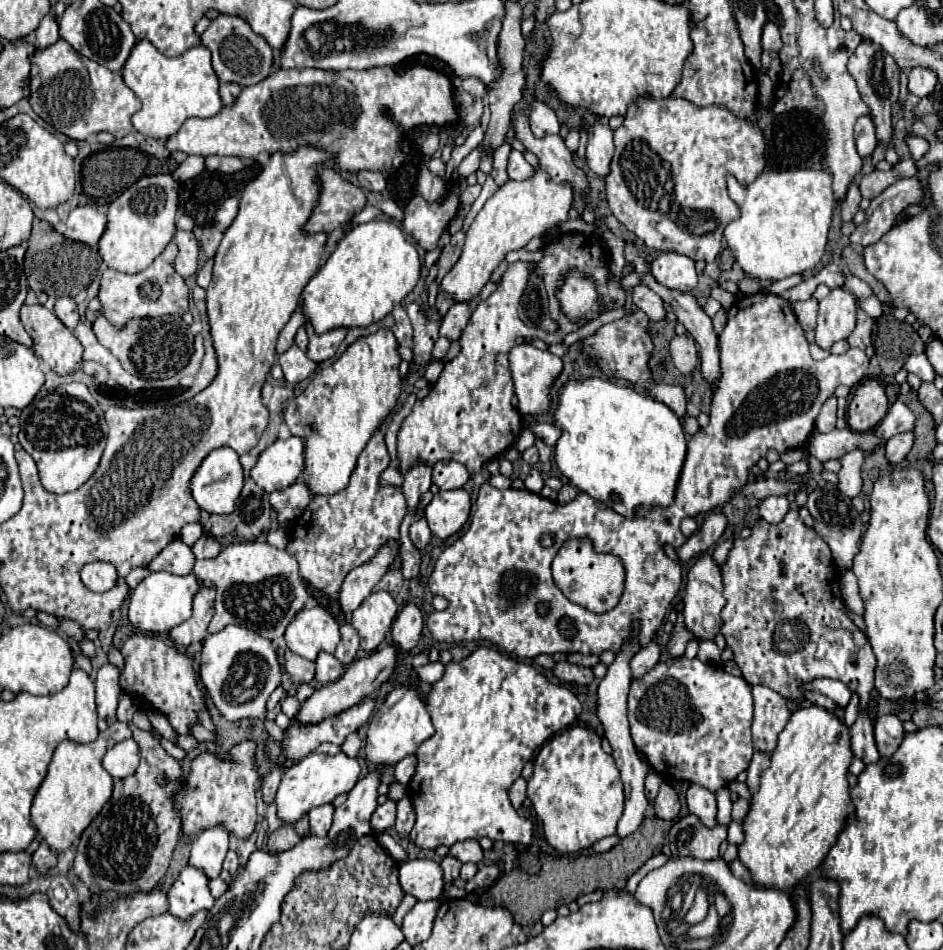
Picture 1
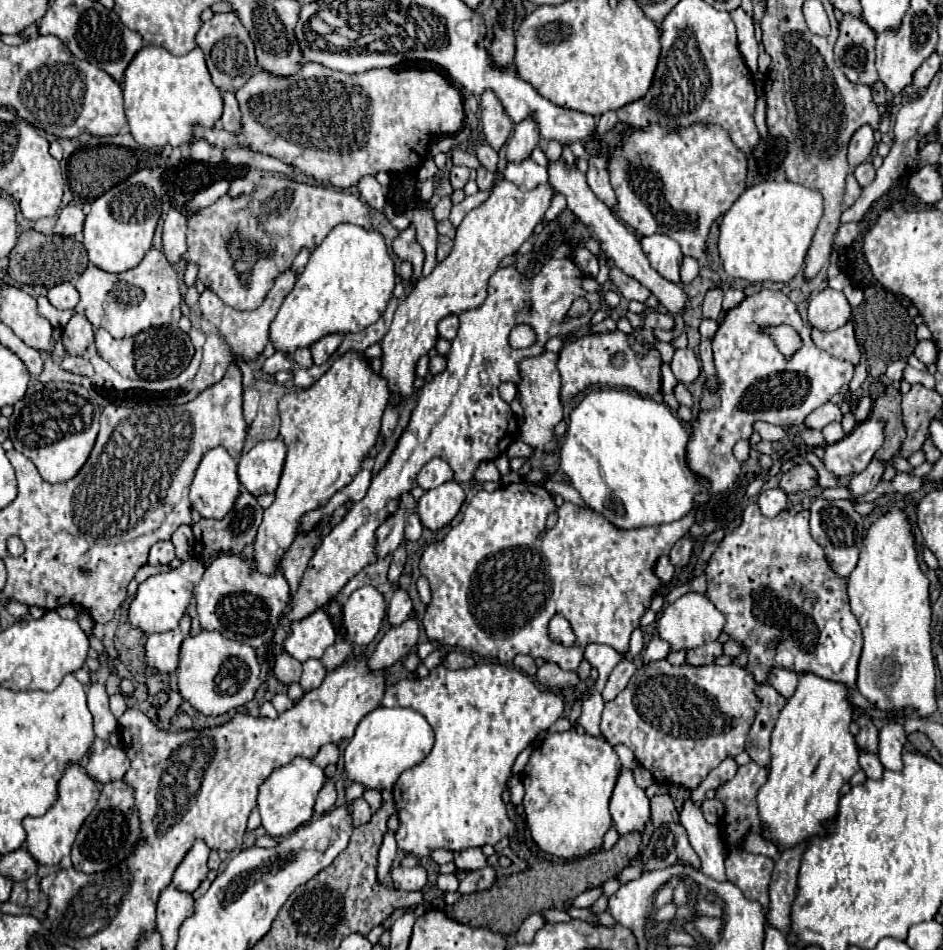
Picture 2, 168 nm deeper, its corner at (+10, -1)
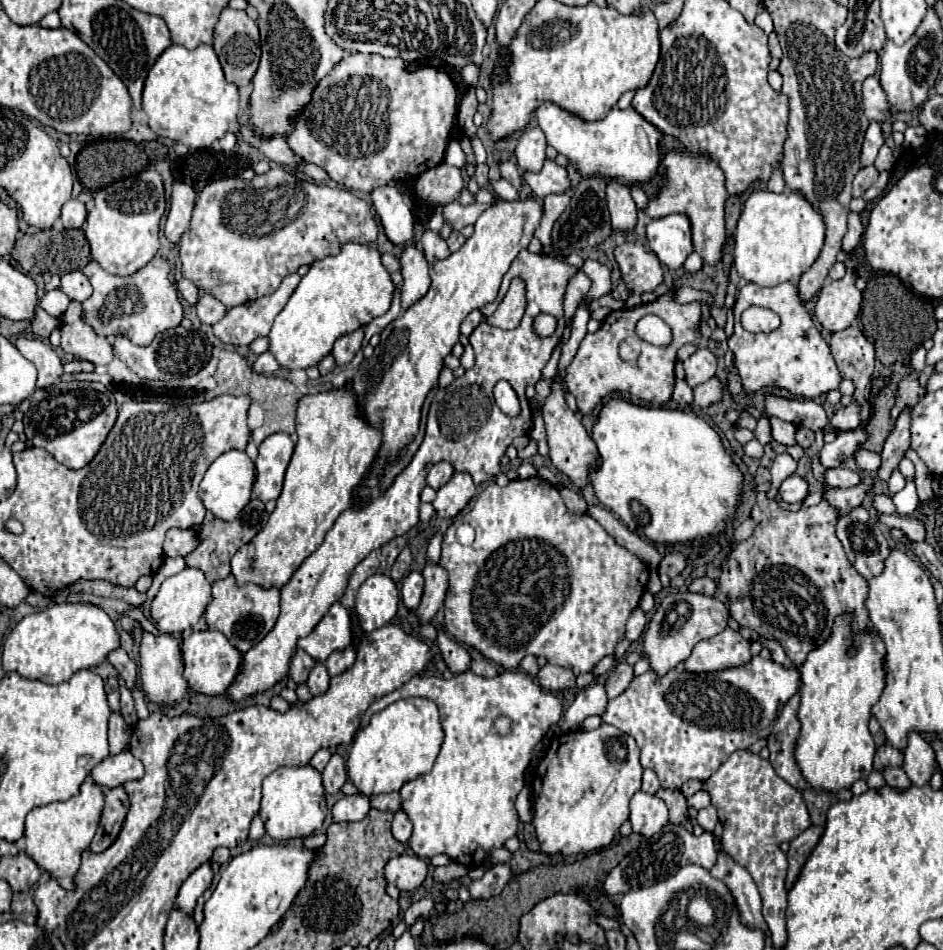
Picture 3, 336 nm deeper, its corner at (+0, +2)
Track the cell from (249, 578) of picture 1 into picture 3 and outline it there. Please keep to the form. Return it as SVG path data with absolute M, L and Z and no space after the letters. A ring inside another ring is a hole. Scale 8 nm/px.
M229 574L223 580L215 580L211 586L213 586L213 600L209 602L205 612L207 626L211 630L223 632L237 650L247 652L273 630L281 614L281 588L275 588L275 586L263 588L259 584L239 586L233 574Z

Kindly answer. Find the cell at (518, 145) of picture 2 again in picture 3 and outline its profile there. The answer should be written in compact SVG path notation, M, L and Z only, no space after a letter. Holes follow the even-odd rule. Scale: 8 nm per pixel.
M539 126L527 128L517 140L517 148L515 148L519 168L529 172L539 172L541 164L545 162L545 148L547 148L547 142L545 142L543 130Z

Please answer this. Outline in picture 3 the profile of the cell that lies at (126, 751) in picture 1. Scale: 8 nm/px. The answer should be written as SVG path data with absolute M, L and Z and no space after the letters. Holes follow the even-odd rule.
M129 750L119 752L119 754L111 754L105 760L101 760L93 772L91 778L105 790L115 788L125 784L127 780L139 780L143 776L143 764L141 760L137 760Z

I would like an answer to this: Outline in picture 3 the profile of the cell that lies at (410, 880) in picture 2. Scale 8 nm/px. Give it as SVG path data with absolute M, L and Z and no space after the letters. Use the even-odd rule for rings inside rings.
M401 854L387 862L385 878L399 890L415 890L427 876L427 862L413 854Z

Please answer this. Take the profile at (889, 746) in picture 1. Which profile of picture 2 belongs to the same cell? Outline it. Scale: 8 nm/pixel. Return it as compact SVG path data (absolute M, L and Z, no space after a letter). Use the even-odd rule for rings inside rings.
M889 723L885 729L879 733L879 759L885 769L889 771L901 771L903 769L903 747L907 741L907 733L903 725L899 723Z

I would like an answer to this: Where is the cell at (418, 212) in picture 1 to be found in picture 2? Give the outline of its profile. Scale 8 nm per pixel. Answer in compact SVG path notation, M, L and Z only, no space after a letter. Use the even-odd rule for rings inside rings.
M413 225L405 231L399 233L399 237L393 241L393 253L403 259L403 261L411 261L413 265L413 275L409 279L409 287L417 283L417 279L421 277L421 269L423 269L423 259L425 259L425 253L421 249L421 245L417 243L417 237L415 237L415 229Z

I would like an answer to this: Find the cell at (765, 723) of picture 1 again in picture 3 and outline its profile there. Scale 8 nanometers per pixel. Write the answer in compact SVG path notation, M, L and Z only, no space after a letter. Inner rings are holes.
M791 696L791 700L783 706L781 714L775 720L775 726L767 738L767 748L769 748L769 762L773 764L775 772L793 784L795 788L803 790L807 784L793 760L793 740L797 740L797 704L799 696Z

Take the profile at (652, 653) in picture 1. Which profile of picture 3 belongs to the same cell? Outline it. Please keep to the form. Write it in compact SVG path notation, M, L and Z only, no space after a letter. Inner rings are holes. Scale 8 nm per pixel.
M625 660L617 662L617 664L613 666L613 670L609 672L607 682L605 682L607 696L609 696L609 698L615 698L615 696L619 696L621 692L625 692L625 690L629 688L629 684L631 684L633 678L635 678L635 676L633 676L633 666L627 664Z

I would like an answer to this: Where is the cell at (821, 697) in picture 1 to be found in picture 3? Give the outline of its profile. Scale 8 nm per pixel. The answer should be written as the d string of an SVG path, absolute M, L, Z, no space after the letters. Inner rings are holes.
M759 640L763 646L767 646L769 648L769 652L771 652L771 658L773 658L773 662L775 664L779 664L779 666L783 666L783 668L799 668L799 666L795 666L787 656L785 656L785 652L783 652L783 648L781 648L781 644L777 644L775 640Z

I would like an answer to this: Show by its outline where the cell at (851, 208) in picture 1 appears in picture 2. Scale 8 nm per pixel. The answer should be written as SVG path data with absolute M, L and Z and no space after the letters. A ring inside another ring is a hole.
M849 173L849 175L847 175L847 189L845 189L845 197L843 197L843 205L841 205L841 207L843 207L843 209L851 207L851 205L859 199L859 195L861 195L861 187L859 187L855 175Z

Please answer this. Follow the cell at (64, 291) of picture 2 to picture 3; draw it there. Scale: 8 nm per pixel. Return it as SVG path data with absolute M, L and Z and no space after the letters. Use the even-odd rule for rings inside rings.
M75 270L75 272L61 276L61 290L69 296L69 300L85 302L91 296L89 278L81 270Z

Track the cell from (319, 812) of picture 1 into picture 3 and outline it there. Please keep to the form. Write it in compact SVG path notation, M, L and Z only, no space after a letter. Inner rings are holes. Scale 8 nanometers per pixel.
M333 754L329 764L323 770L323 786L325 792L335 796L341 792L341 786L347 782L347 772L345 772L345 762L339 754Z

